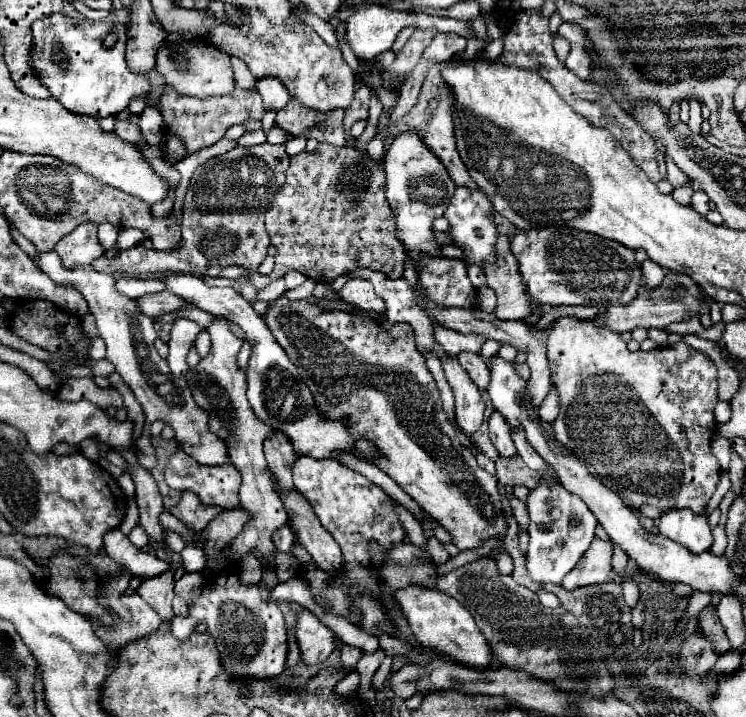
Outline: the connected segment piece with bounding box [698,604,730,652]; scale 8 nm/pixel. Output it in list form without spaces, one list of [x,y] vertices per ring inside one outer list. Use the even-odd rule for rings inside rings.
[[[708,604],[700,614],[698,614],[698,626],[702,628],[702,632],[712,638],[714,646],[718,652],[728,652],[730,650],[730,642],[724,634],[724,628],[720,624],[720,618],[718,618],[718,612],[716,612],[716,606]]]

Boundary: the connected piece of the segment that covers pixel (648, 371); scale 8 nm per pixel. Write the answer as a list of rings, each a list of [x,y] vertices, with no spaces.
[[[560,318],[550,326],[548,360],[552,384],[560,392],[560,414],[552,426],[562,446],[590,464],[612,490],[644,516],[670,508],[704,510],[720,478],[720,466],[710,452],[710,440],[716,434],[714,404],[718,400],[716,364],[710,356],[684,342],[650,352],[630,352],[616,332],[588,320]]]

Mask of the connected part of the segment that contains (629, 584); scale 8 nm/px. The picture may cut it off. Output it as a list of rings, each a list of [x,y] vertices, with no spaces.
[[[624,578],[622,587],[625,602],[631,609],[634,608],[639,599],[639,589],[636,583],[631,579]]]

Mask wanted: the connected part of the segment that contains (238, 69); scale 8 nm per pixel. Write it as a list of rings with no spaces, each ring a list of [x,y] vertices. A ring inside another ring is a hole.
[[[232,56],[232,60],[234,60],[232,64],[234,64],[234,74],[236,74],[236,84],[242,86],[242,88],[254,88],[256,78],[250,74],[246,64],[240,58],[236,58],[236,56]]]

